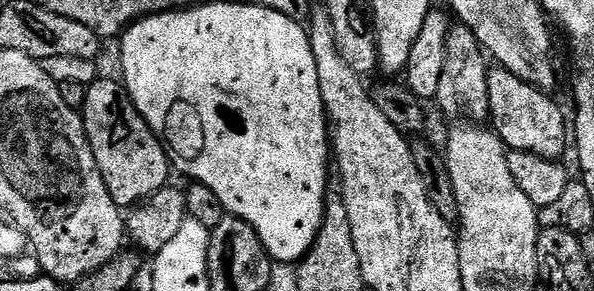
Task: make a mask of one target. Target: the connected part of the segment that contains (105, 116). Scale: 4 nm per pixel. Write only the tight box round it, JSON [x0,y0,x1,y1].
[80,77,172,209]

